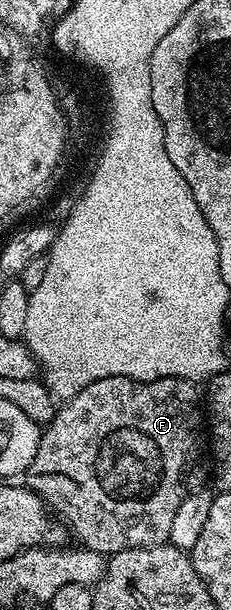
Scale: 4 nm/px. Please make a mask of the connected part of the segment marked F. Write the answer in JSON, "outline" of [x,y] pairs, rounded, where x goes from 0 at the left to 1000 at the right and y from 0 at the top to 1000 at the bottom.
{"outline":[[[442,618],[403,628],[385,628],[385,634],[368,634],[351,639],[329,651],[303,652],[303,656],[277,662],[290,666],[281,666],[277,670],[268,666],[268,669],[242,675],[216,697],[182,705],[169,718],[169,731],[160,733],[160,746],[143,746],[143,759],[126,770],[130,780],[139,784],[208,782],[212,785],[251,785],[264,792],[299,792],[299,795],[316,795],[316,789],[325,789],[316,782],[299,782],[299,759],[229,762],[229,759],[221,759],[221,743],[229,743],[229,752],[247,752],[247,739],[255,739],[255,746],[273,743],[281,723],[325,720],[333,726],[351,726],[351,723],[342,723],[342,713],[420,716],[420,720],[411,720],[420,726],[437,726],[437,723],[446,723],[455,716],[472,716],[472,713],[532,713],[532,766],[515,766],[515,802],[532,802],[532,805],[515,808],[515,802],[498,802],[498,808],[506,808],[498,821],[472,821],[455,841],[437,841],[429,851],[377,848],[377,857],[333,857],[333,866],[325,866],[320,872],[359,885],[346,889],[355,889],[372,898],[450,910],[485,910],[506,905],[541,903],[545,900],[654,898],[667,893],[719,893],[736,889],[740,879],[732,877],[732,870],[749,864],[749,844],[766,844],[766,831],[784,831],[784,825],[801,825],[801,818],[814,811],[866,793],[861,767],[879,762],[879,736],[887,743],[887,670],[870,662],[866,639],[857,644],[844,636],[853,636],[848,626],[797,625],[784,618],[688,618],[675,625],[580,625],[567,618]]]}

